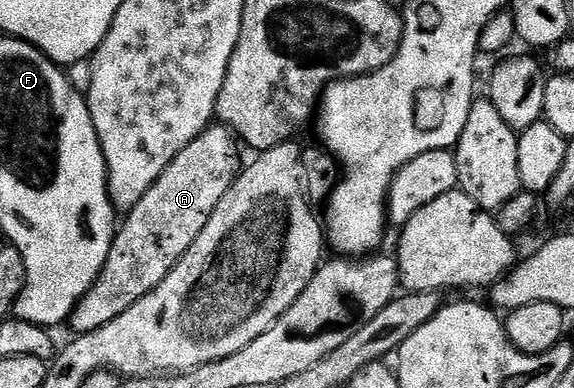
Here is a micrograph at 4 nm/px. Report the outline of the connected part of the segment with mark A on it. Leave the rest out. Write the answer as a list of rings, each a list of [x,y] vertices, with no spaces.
[[[211,124],[202,134],[195,136],[195,140],[191,140],[183,148],[183,152],[179,152],[171,160],[171,164],[167,164],[163,174],[151,184],[147,196],[143,196],[143,200],[139,200],[139,204],[135,204],[135,208],[124,215],[125,223],[116,227],[111,252],[99,276],[69,316],[67,326],[68,329],[73,329],[74,335],[103,328],[103,324],[115,320],[115,316],[127,312],[131,304],[143,300],[143,296],[163,284],[166,276],[177,267],[177,261],[189,251],[191,244],[195,244],[199,232],[203,232],[207,220],[211,220],[211,212],[215,212],[227,188],[231,188],[231,184],[237,181],[239,167],[242,165],[241,158],[237,155],[237,146],[239,147],[238,139],[228,126]]]

